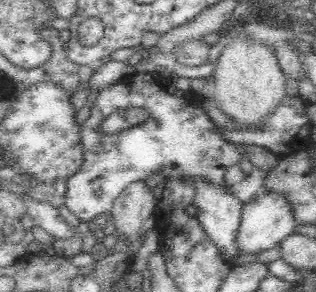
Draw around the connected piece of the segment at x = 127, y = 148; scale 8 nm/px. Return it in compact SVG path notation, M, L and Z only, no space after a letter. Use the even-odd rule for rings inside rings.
M160 71L132 73L98 90L91 101L90 114L81 126L80 136L84 161L80 169L65 180L66 193L62 197L64 197L64 207L76 215L82 223L91 221L98 214L110 213L114 202L122 196L122 192L130 184L145 182L159 171L165 178L202 177L204 181L224 187L226 185L223 177L227 170L248 159L248 146L229 143L215 131L214 121L204 111L200 97L192 90L182 92L174 86L169 75L163 75ZM136 107L143 108L149 114L149 117L139 125L130 126L113 135L104 134L96 129L100 120L104 120L118 109Z

